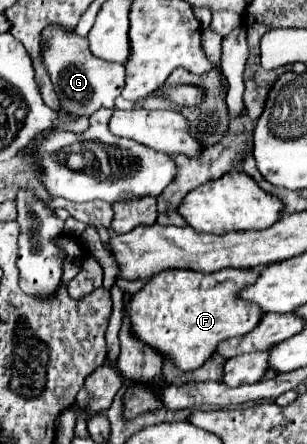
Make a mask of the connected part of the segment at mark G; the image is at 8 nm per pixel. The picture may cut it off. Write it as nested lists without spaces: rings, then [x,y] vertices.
[[[49,26],[43,30],[45,34],[45,48],[43,48],[43,60],[51,74],[51,82],[55,86],[55,92],[61,100],[61,110],[71,112],[77,116],[91,116],[95,110],[113,108],[115,98],[121,94],[125,86],[125,70],[123,64],[107,62],[103,58],[97,58],[87,48],[87,38],[77,36],[75,32],[65,32],[59,26]]]

